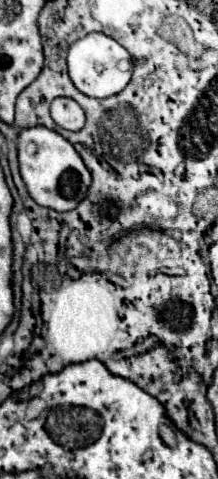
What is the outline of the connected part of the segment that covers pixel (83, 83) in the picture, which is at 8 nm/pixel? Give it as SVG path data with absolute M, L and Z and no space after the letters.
M90 33L84 39L76 41L70 49L68 49L68 73L72 83L76 85L76 89L88 97L96 97L96 99L104 99L104 97L112 97L116 93L120 93L130 77L132 77L132 57L130 53L116 43L112 37L104 35L104 33Z

